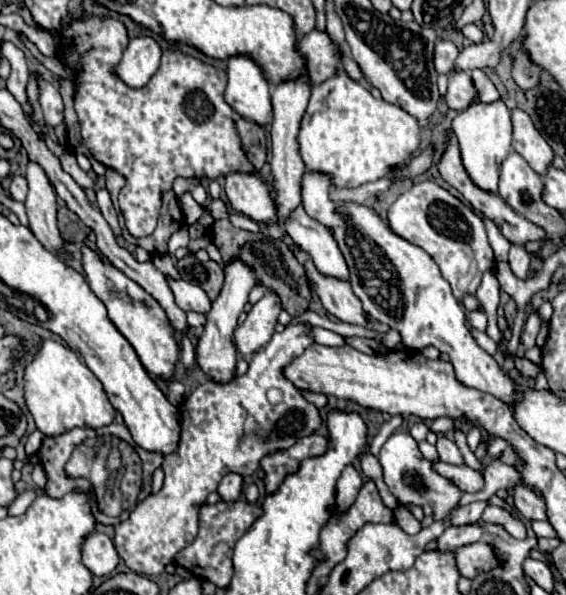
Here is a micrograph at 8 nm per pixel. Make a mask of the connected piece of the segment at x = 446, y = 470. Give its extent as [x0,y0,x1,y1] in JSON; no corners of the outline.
[434,463,484,493]

